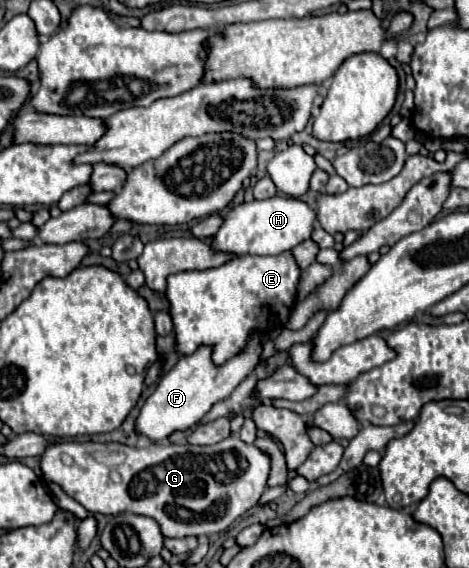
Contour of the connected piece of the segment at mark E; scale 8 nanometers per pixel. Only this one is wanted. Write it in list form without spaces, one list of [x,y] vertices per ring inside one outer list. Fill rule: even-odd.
[[[291,250],[277,256],[235,256],[217,268],[171,274],[165,296],[171,306],[177,354],[189,356],[199,346],[213,346],[213,364],[225,364],[245,348],[251,334],[265,334],[275,326],[285,326],[295,308],[299,278],[301,268]]]

